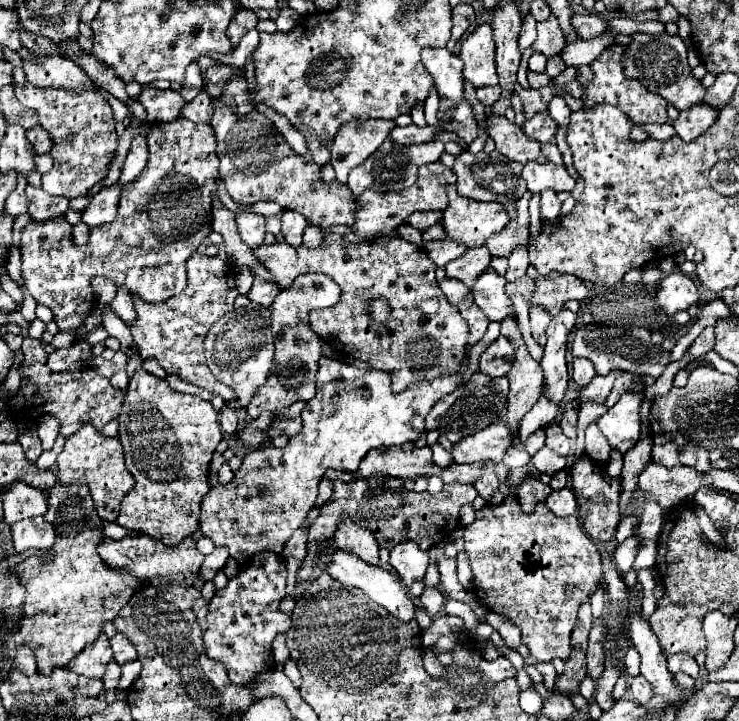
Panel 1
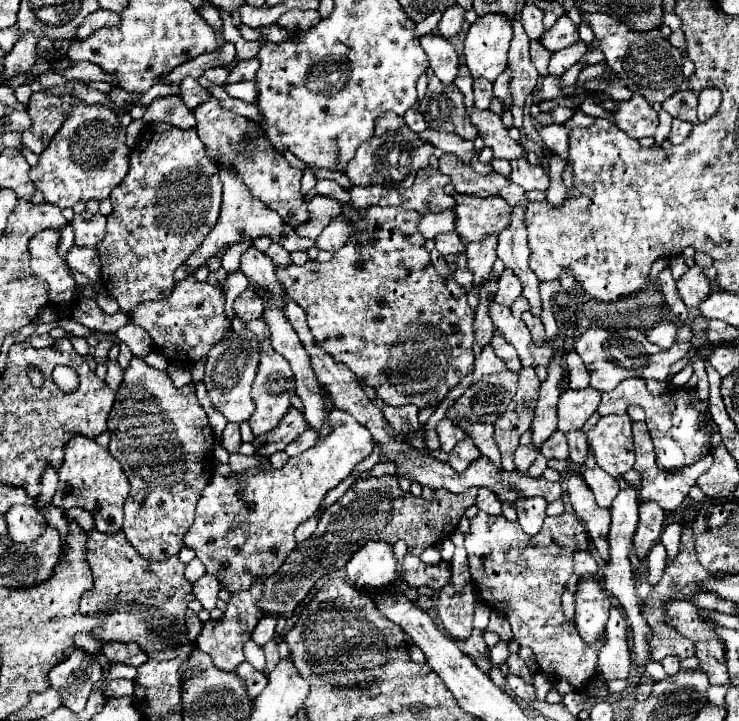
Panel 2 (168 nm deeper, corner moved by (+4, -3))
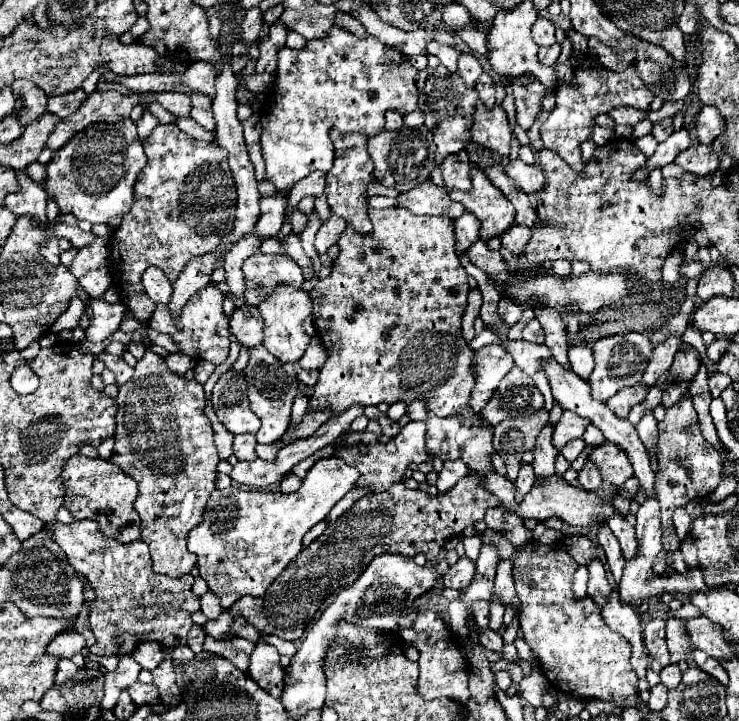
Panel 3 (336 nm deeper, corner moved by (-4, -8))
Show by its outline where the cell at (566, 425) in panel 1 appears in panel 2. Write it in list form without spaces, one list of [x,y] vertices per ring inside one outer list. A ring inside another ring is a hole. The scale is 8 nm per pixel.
[[[569,431],[567,441],[569,441],[571,461],[575,465],[583,465],[583,459],[587,455],[587,437],[585,437],[585,433],[583,431]]]

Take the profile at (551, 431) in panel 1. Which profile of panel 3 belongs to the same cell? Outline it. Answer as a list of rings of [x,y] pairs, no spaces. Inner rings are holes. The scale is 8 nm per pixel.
[[[579,438],[579,440],[571,440],[565,448],[563,448],[563,456],[569,460],[569,462],[575,462],[577,460],[577,456],[583,452],[583,448],[585,448],[585,442]]]

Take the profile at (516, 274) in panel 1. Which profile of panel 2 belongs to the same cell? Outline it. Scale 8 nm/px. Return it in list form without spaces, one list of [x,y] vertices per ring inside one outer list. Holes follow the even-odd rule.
[[[505,269],[503,275],[499,277],[499,291],[495,295],[495,301],[499,303],[505,303],[505,305],[513,305],[513,301],[521,295],[521,283],[519,283],[519,277],[511,271],[511,269]]]

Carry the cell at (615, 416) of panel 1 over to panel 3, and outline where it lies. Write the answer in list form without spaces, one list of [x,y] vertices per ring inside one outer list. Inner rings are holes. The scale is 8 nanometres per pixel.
[[[611,442],[595,448],[589,460],[597,466],[597,470],[601,472],[601,478],[611,486],[621,486],[627,478],[633,476],[627,454]]]

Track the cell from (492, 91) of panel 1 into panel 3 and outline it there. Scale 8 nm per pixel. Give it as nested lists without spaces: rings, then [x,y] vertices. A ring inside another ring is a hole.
[[[483,72],[483,74],[479,76],[475,88],[477,88],[477,92],[479,92],[481,102],[483,102],[487,108],[493,108],[493,106],[495,106],[495,82],[493,82],[493,78],[491,78],[487,72]]]

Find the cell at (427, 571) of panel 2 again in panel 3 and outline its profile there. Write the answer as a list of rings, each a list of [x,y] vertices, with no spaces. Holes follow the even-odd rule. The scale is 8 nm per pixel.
[[[467,556],[459,558],[459,562],[455,566],[449,568],[447,576],[443,576],[443,584],[447,588],[455,588],[455,590],[463,590],[473,582],[475,576],[475,562],[471,562]]]

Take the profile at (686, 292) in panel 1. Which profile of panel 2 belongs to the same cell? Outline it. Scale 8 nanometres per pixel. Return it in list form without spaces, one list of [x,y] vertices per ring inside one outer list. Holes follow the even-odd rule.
[[[691,267],[679,281],[677,281],[677,293],[683,299],[687,307],[699,307],[703,299],[707,299],[711,289],[711,281],[703,275],[701,267]]]

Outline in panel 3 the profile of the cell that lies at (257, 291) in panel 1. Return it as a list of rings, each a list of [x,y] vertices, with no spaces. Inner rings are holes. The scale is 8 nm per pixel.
[[[247,304],[243,308],[237,308],[231,316],[229,326],[237,342],[245,348],[253,348],[263,342],[263,318],[257,308],[251,308]]]

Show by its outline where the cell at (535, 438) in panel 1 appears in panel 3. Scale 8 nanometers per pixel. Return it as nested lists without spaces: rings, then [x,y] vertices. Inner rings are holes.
[[[525,464],[515,480],[515,502],[521,502],[523,496],[533,488],[533,484],[535,484],[535,474],[531,472],[531,464]]]

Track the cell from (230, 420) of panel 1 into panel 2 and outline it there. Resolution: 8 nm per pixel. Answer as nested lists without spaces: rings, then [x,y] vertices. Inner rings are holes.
[[[227,423],[223,437],[221,437],[221,445],[229,451],[229,453],[237,453],[239,445],[241,445],[241,437],[239,437],[239,425],[237,423]]]

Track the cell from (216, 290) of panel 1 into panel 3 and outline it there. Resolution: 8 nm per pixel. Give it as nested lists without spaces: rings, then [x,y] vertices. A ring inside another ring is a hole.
[[[209,284],[207,288],[199,290],[195,296],[191,296],[191,300],[187,302],[187,308],[183,308],[183,316],[179,316],[179,324],[183,324],[183,332],[179,332],[179,328],[175,328],[175,324],[171,324],[171,314],[167,312],[165,304],[159,304],[157,310],[151,316],[151,328],[157,332],[163,332],[167,336],[171,336],[183,354],[191,356],[193,360],[207,360],[213,362],[215,366],[219,366],[221,362],[227,360],[229,356],[229,318],[223,314],[223,292]]]

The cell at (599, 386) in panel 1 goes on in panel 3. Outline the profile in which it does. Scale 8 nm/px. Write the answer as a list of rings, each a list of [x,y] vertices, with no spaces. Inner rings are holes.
[[[563,412],[563,416],[561,416],[561,420],[559,420],[559,424],[555,426],[555,430],[553,430],[553,446],[555,446],[555,450],[559,450],[561,452],[561,448],[569,442],[569,440],[575,440],[575,438],[581,438],[583,436],[583,432],[585,432],[585,428],[589,426],[591,422],[589,420],[583,420],[579,414],[575,414],[575,412]]]

